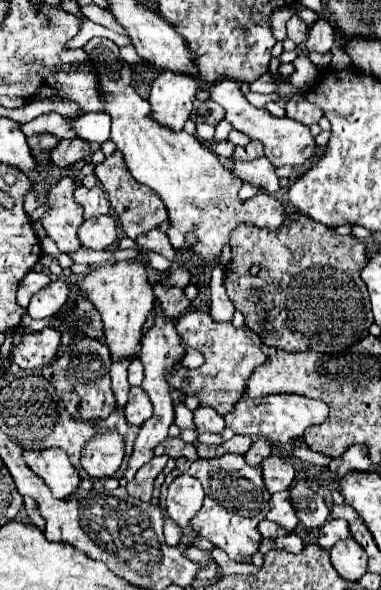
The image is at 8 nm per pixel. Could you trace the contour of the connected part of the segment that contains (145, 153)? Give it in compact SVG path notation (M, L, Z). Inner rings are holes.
M89 41L85 51L97 67L105 113L113 119L111 141L117 145L117 151L123 153L133 179L153 189L165 203L171 223L167 235L177 251L187 253L199 267L213 267L237 225L247 223L269 231L277 231L285 225L287 213L279 199L269 193L259 193L255 201L241 201L237 197L241 179L233 177L219 163L215 153L205 149L193 135L185 131L173 133L149 119L149 103L133 91L131 67L121 59L119 47L113 41ZM187 233L197 237L197 243L191 247L187 247Z

